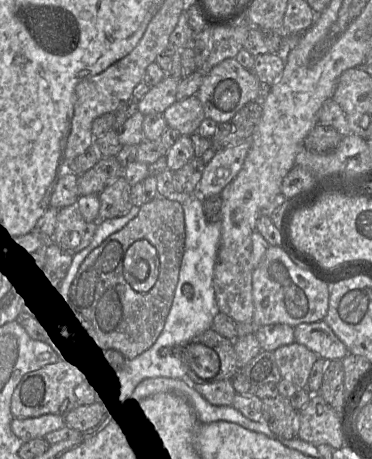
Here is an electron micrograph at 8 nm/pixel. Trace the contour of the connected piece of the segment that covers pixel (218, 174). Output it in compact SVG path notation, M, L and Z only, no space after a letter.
M244 141L237 146L216 152L206 164L197 187L197 194L202 198L220 195L241 170L251 147L251 141Z

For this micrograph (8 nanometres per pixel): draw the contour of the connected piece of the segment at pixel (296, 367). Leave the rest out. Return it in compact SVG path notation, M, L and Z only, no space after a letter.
M297 342L280 346L273 353L281 377L298 389L307 388L310 371L318 355Z

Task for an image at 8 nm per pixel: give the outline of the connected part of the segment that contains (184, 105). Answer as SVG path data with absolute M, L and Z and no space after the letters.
M196 95L174 102L163 112L163 116L168 127L184 136L195 134L205 119L202 104Z

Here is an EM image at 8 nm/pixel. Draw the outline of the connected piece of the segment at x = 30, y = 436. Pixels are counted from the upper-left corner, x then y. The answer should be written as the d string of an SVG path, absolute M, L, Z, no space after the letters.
M51 414L29 419L13 418L10 424L13 434L21 439L23 443L37 438L44 438L48 433L59 430L64 425L63 416Z

